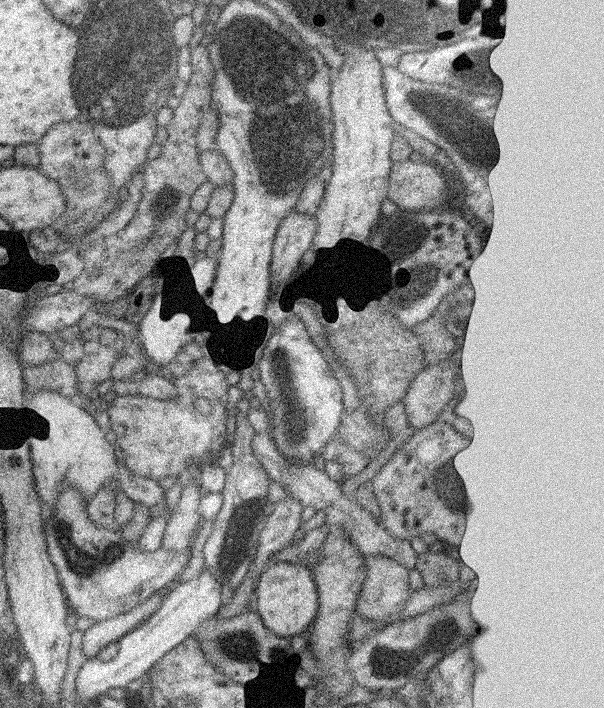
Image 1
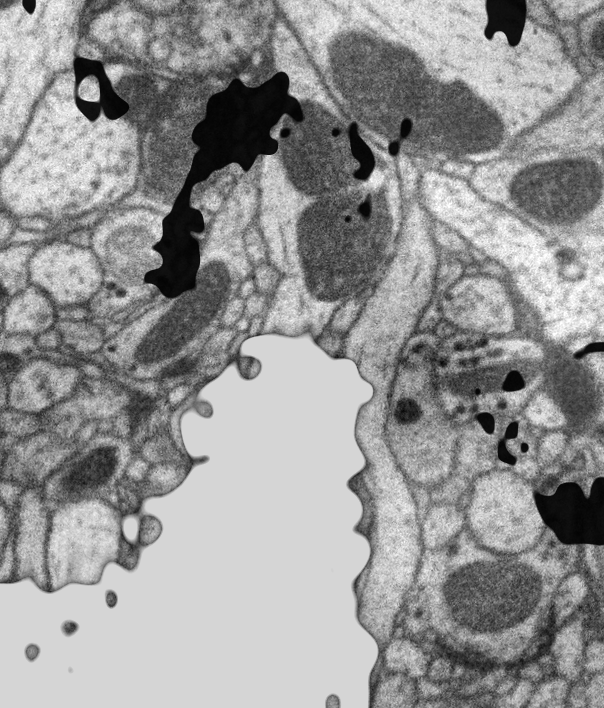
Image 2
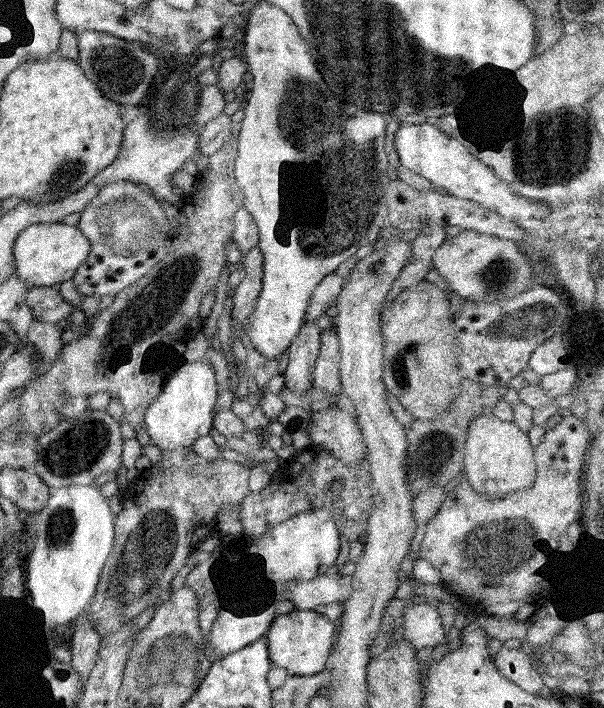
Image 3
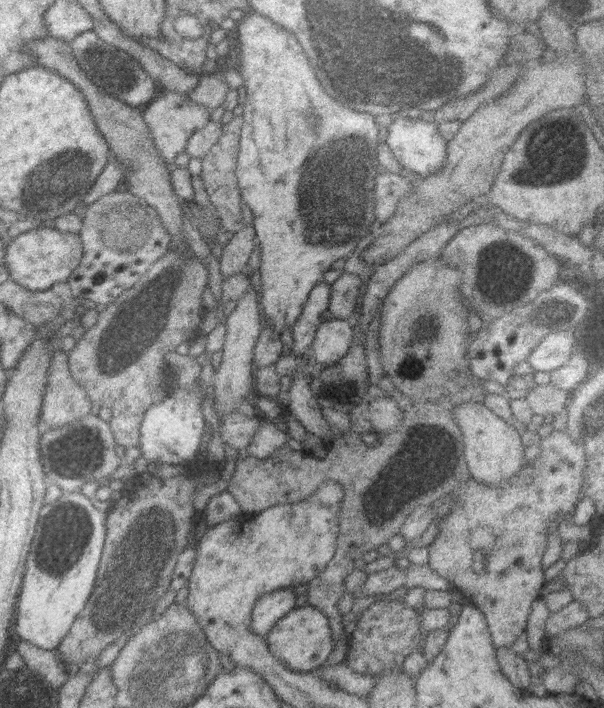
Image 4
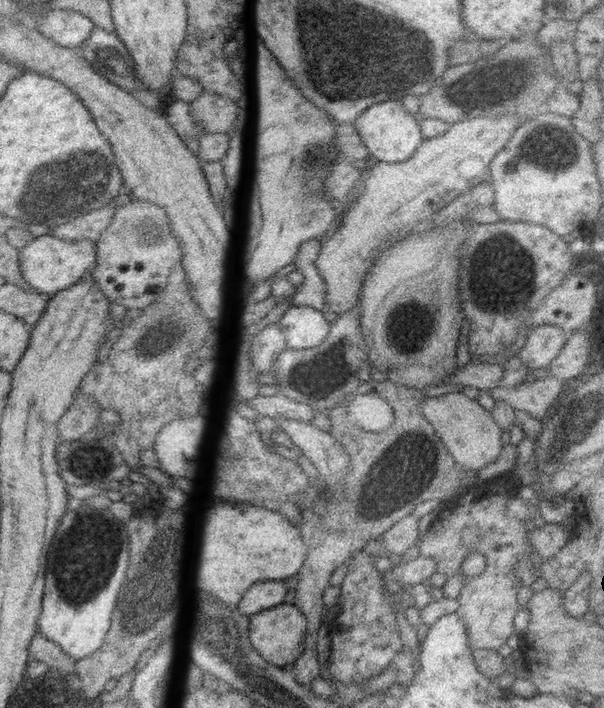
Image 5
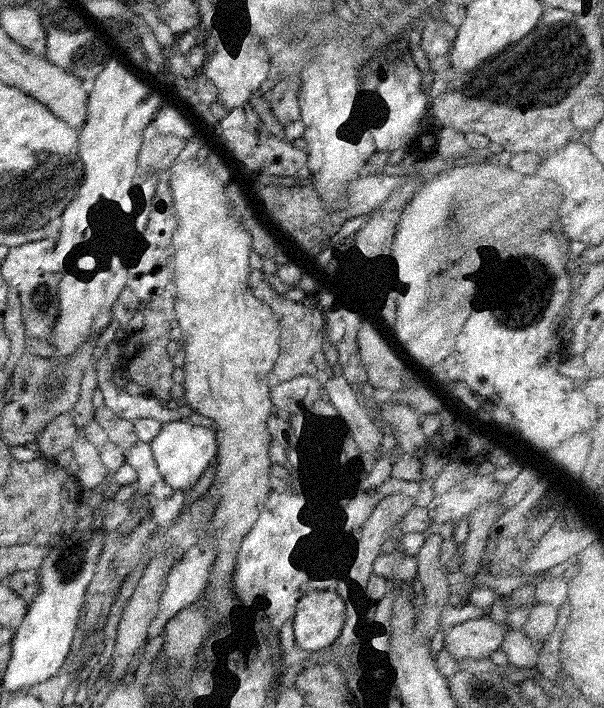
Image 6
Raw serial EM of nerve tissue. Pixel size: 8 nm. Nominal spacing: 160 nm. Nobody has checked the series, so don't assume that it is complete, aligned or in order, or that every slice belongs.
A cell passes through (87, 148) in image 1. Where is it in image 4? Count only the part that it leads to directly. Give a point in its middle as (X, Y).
(122, 237)

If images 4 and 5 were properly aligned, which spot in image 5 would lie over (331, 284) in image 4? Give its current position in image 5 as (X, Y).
(302, 281)

